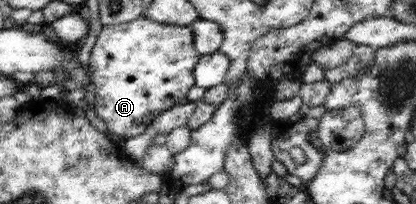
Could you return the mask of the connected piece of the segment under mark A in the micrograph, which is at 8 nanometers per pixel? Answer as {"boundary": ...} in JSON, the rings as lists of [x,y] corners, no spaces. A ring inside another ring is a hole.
{"boundary":[[[146,17],[119,25],[103,27],[92,48],[87,72],[89,84],[95,84],[96,101],[94,110],[109,130],[122,139],[135,139],[163,111],[186,101],[189,90],[196,85],[193,75],[197,60],[201,57],[193,45],[191,26],[174,26],[170,23],[157,23]]]}

